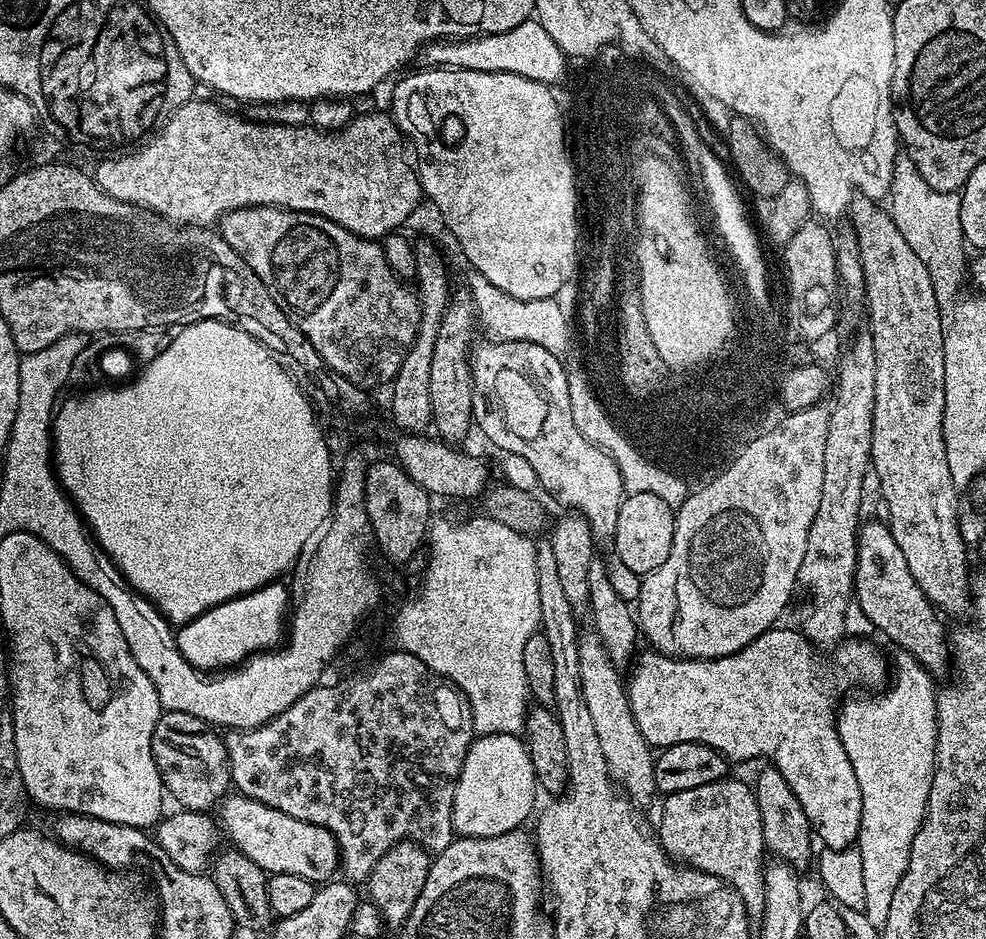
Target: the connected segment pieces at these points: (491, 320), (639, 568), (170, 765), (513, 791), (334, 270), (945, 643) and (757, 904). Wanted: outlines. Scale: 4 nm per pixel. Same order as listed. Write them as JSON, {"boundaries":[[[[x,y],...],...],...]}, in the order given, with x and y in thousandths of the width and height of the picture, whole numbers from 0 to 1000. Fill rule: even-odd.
{"boundaries":[[[[480,285],[474,289],[474,308],[477,310],[486,342],[500,357],[498,359],[506,362],[542,364],[559,376],[573,378],[572,375],[578,366],[578,347],[575,341],[577,338],[575,331],[566,326],[561,317],[523,318],[506,309],[488,289]]],[[[663,526],[634,527],[627,543],[627,560],[620,571],[620,578],[625,578],[624,595],[631,599],[638,607],[643,607],[647,616],[667,607],[675,594],[680,594],[680,581],[684,577],[685,544]]],[[[166,758],[160,773],[156,773],[154,802],[167,845],[173,851],[175,848],[184,862],[211,865],[232,847],[235,825],[224,781],[205,765],[197,765],[197,760]]],[[[484,783],[469,812],[469,820],[460,841],[458,885],[463,891],[481,892],[497,892],[505,888],[522,886],[530,879],[527,876],[535,868],[541,868],[545,859],[544,843],[546,845],[546,836],[542,816],[526,783]]],[[[242,222],[236,226],[230,226],[221,236],[221,246],[228,258],[247,276],[249,283],[254,283],[254,288],[258,288],[258,292],[266,296],[266,305],[270,305],[270,309],[274,309],[274,317],[278,317],[278,322],[286,326],[286,334],[290,334],[290,339],[294,339],[294,343],[298,343],[298,347],[302,347],[302,351],[310,356],[314,368],[318,368],[320,376],[337,391],[338,396],[350,400],[355,408],[362,409],[364,413],[370,415],[378,415],[377,413],[383,412],[384,409],[394,411],[399,408],[409,382],[412,381],[424,356],[426,326],[421,310],[396,288],[389,265],[382,257],[355,249],[347,241],[326,230],[319,230],[313,226],[290,226],[287,222]]],[[[888,554],[873,557],[868,572],[868,625],[866,639],[876,651],[876,656],[897,677],[902,677],[910,687],[910,691],[923,694],[928,698],[930,704],[937,708],[942,716],[952,718],[960,717],[963,711],[963,682],[957,677],[957,665],[952,660],[950,649],[935,633],[931,620],[927,620],[927,611],[923,611],[923,603],[919,603],[919,594],[915,591],[915,585],[911,577],[907,577],[907,569],[901,562],[900,557]]],[[[735,829],[733,831],[725,831],[724,833],[716,833],[716,837],[704,837],[704,841],[688,841],[687,843],[676,845],[672,849],[673,857],[669,860],[667,894],[669,900],[683,916],[696,920],[700,924],[707,924],[718,931],[724,931],[728,935],[732,935],[740,944],[744,944],[744,948],[748,948],[748,952],[753,952],[753,961],[759,970],[760,981],[771,982],[774,978],[775,966],[777,965],[777,944],[775,942],[775,928],[777,923],[775,912],[777,913],[777,904],[775,901],[775,889],[773,888],[773,867],[769,863],[769,854],[767,853],[767,845],[764,836],[762,834],[754,835],[751,831],[742,830]]]]}

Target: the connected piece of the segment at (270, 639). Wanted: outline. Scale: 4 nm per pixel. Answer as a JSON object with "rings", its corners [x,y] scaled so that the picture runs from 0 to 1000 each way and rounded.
{"rings":[[[272,621],[267,626],[258,627],[246,635],[237,636],[235,639],[218,644],[207,653],[201,654],[195,661],[182,666],[177,670],[178,677],[176,673],[176,685],[178,691],[185,696],[185,701],[189,701],[189,705],[193,705],[195,711],[215,718],[220,714],[234,714],[262,694],[279,691],[290,677],[288,646],[292,643],[292,630],[284,622],[286,621]]]}

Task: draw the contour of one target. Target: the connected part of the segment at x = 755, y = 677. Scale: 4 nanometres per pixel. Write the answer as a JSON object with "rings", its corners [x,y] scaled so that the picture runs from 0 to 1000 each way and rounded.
{"rings":[[[784,667],[753,692],[723,703],[695,703],[664,692],[650,693],[640,708],[641,721],[635,724],[639,756],[651,786],[655,786],[662,798],[672,799],[688,790],[708,790],[728,799],[739,812],[776,805],[779,808],[776,810],[801,833],[805,850],[809,850],[813,863],[817,863],[827,894],[840,903],[856,905],[872,888],[874,841],[870,841],[866,816],[850,786],[848,759],[854,742],[860,739],[855,737],[871,728],[877,728],[880,735],[896,729],[902,723],[903,707],[882,683],[863,679],[849,686],[841,698],[845,699],[836,704],[814,673],[806,668],[791,668]]]}

